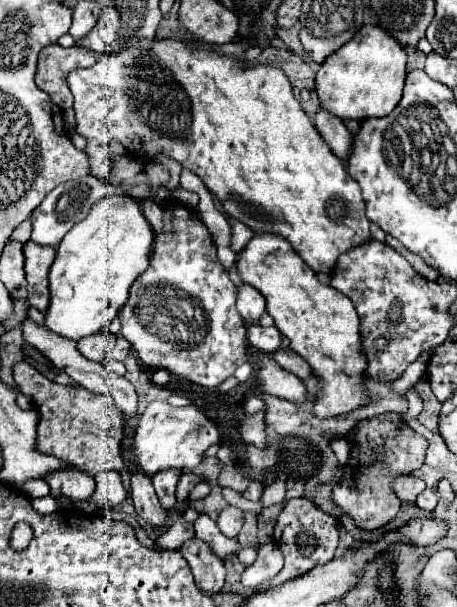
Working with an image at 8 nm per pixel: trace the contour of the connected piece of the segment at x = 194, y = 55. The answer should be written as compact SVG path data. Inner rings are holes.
M172 36L172 38L164 38L164 40L140 40L136 46L126 46L120 52L112 52L112 54L100 54L96 64L90 68L78 68L66 74L66 82L74 94L74 112L76 112L76 132L80 136L86 138L86 146L84 152L88 154L88 164L90 164L90 176L96 176L102 182L108 182L114 172L114 164L118 156L124 154L134 154L134 150L138 148L144 156L152 158L162 154L168 156L172 160L176 160L182 168L188 168L190 172L194 172L210 190L210 194L216 196L216 200L220 202L222 210L226 210L226 216L232 220L242 222L244 226L248 226L252 232L256 234L276 234L286 238L292 248L298 252L298 256L314 270L314 272L326 272L330 274L334 270L336 258L338 254L360 246L362 242L366 242L370 238L370 222L364 214L364 202L362 202L362 194L360 194L360 186L356 186L356 180L348 176L344 162L340 162L330 146L324 142L324 138L320 138L320 132L314 128L314 124L310 122L310 118L304 114L304 110L300 108L298 100L292 94L292 86L288 76L278 68L278 66L266 66L266 64L258 64L258 66L246 66L242 62L238 62L232 56L224 56L220 52L208 50L208 48L194 48L192 44L186 44L184 40Z

